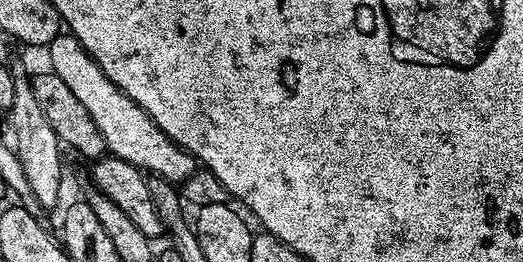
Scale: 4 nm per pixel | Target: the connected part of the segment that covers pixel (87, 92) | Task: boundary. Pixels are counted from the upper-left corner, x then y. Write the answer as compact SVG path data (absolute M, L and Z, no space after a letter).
M58 33L48 46L48 53L49 68L60 75L60 79L64 79L72 95L76 95L76 99L80 99L82 106L88 110L88 115L92 115L96 127L100 127L100 133L104 135L107 150L113 156L132 163L147 175L162 176L177 187L194 174L196 162L193 155L187 149L180 148L171 137L164 135L155 121L119 85L112 83L108 75L104 75L96 59L92 59L90 52L78 42L73 33Z

